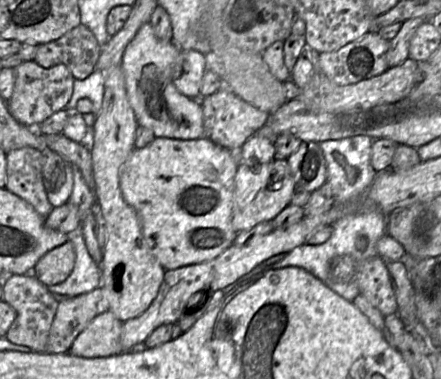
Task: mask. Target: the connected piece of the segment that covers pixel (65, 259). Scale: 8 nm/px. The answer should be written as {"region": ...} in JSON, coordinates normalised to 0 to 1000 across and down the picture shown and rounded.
{"region":[[[159,636],[102,668],[82,694],[77,726],[104,755],[145,741],[170,697],[170,660]]]}

